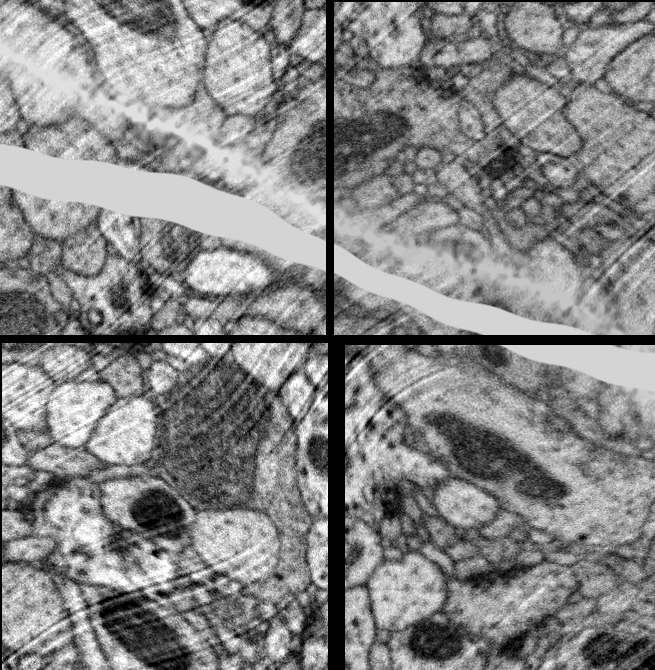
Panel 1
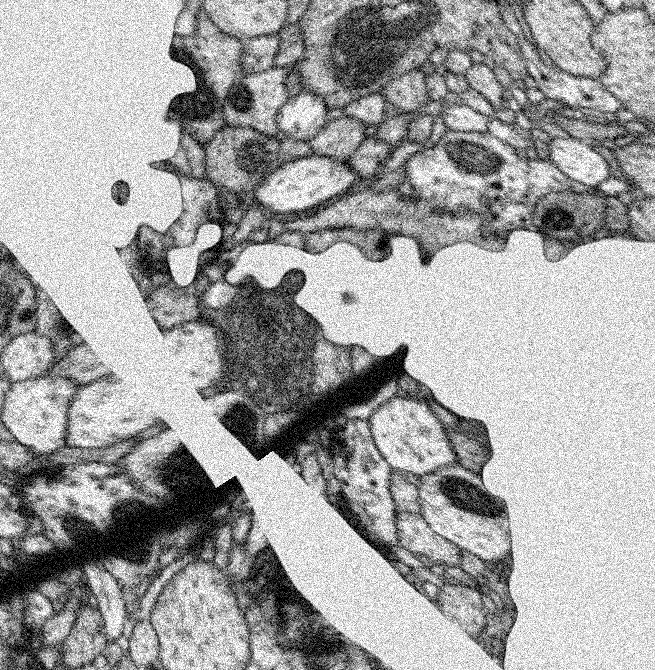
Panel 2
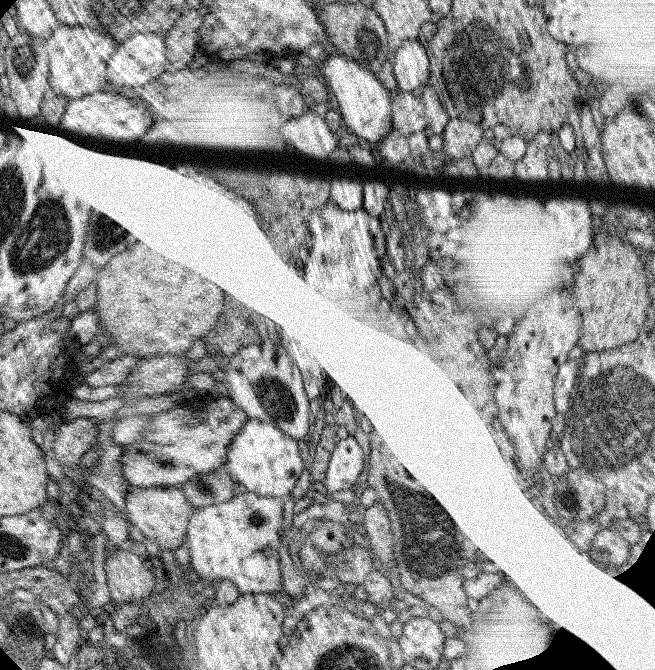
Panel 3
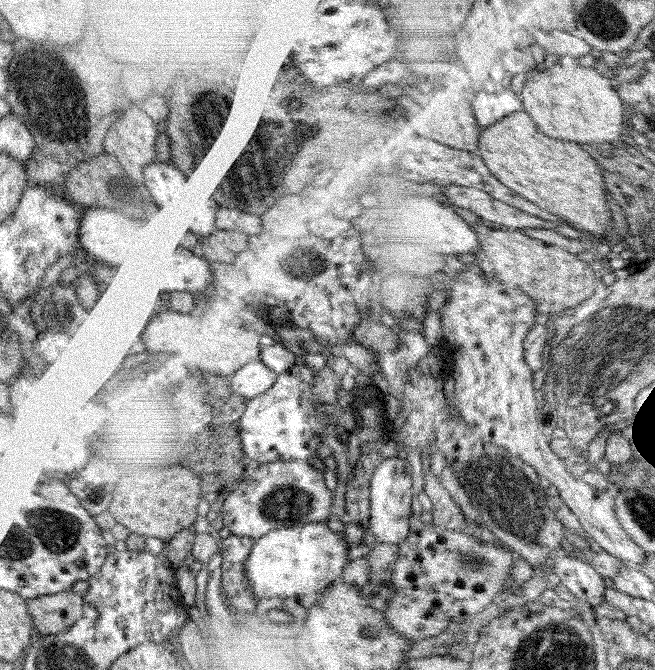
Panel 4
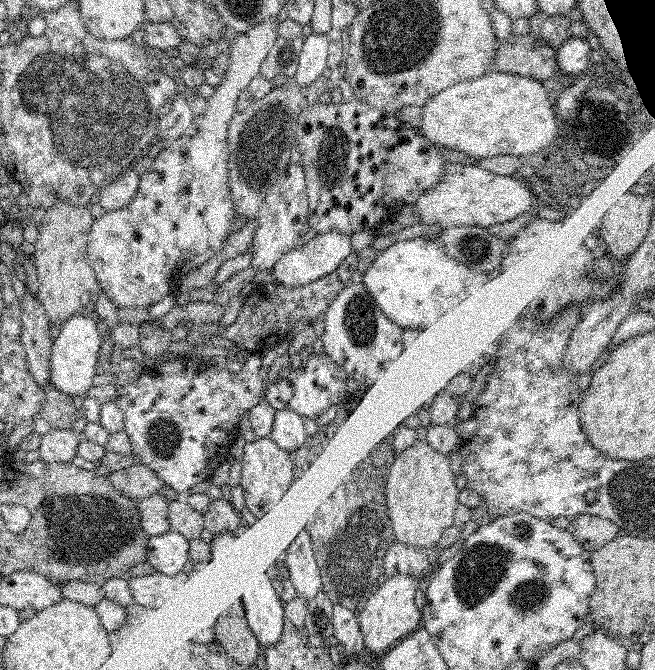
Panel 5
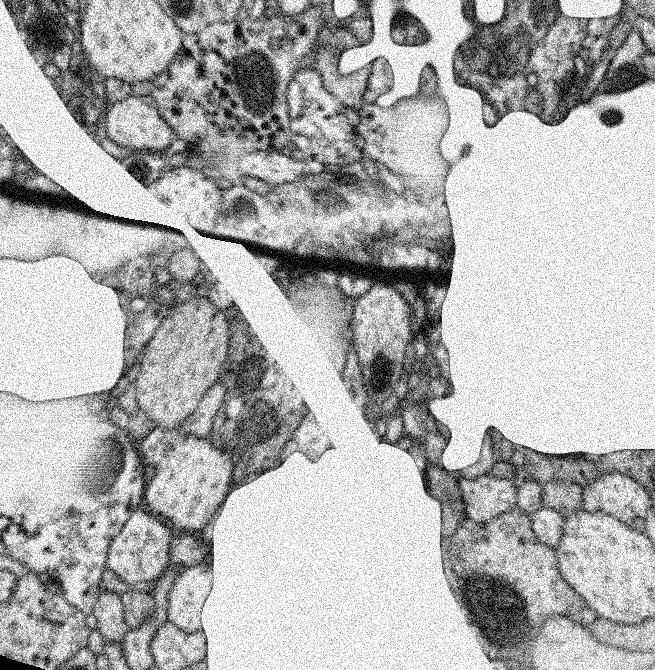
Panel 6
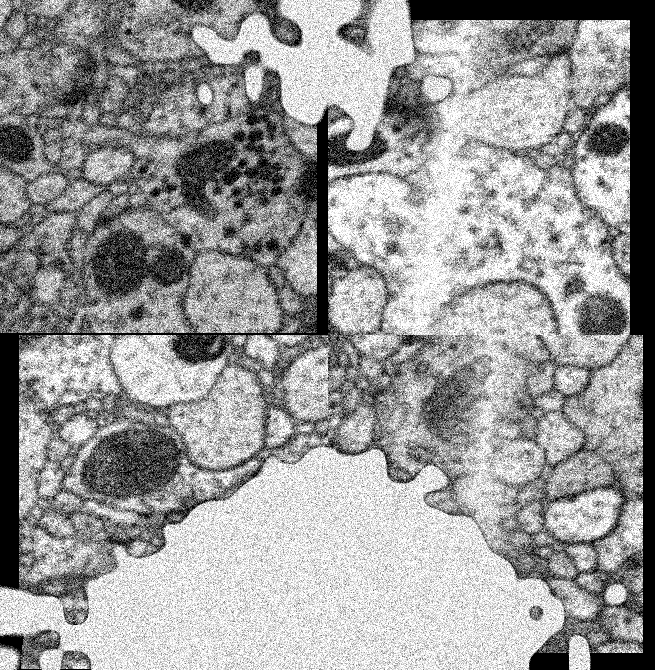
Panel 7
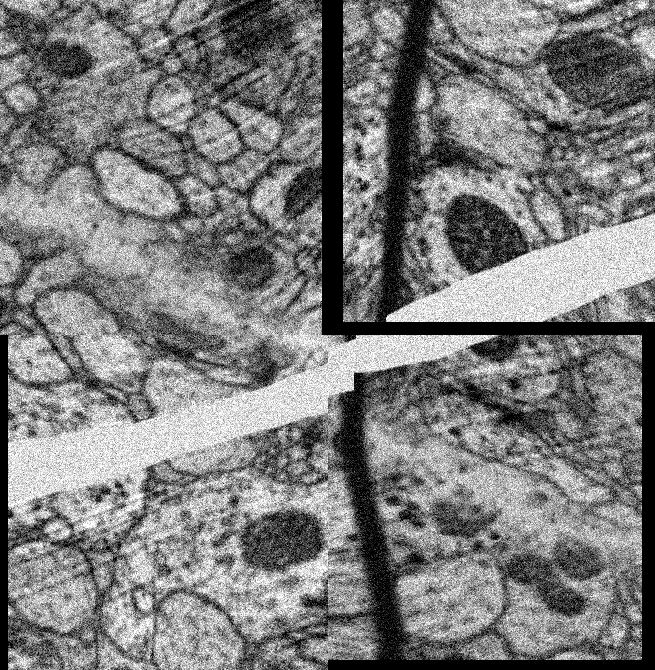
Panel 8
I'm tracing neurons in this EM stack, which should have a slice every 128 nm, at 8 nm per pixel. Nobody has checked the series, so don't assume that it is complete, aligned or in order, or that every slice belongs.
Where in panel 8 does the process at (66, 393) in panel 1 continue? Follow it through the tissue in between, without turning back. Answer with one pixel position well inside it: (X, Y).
(29, 355)

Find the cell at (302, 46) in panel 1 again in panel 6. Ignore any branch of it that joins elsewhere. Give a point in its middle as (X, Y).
(618, 496)

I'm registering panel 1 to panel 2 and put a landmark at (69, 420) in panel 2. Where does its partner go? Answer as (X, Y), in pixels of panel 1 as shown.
(95, 428)

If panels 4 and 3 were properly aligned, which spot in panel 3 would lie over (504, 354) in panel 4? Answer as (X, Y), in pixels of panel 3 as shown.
(539, 365)

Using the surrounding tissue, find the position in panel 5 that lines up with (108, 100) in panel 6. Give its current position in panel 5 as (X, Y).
(524, 184)

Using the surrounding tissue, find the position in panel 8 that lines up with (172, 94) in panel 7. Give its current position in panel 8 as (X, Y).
(526, 435)

